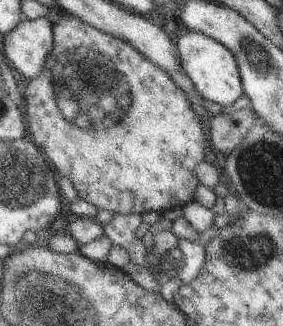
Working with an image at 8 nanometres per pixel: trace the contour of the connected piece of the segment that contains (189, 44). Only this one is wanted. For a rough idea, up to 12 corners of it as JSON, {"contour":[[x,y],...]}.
{"contour":[[189,31],[175,52],[202,97],[230,109],[244,93],[235,56]]}

